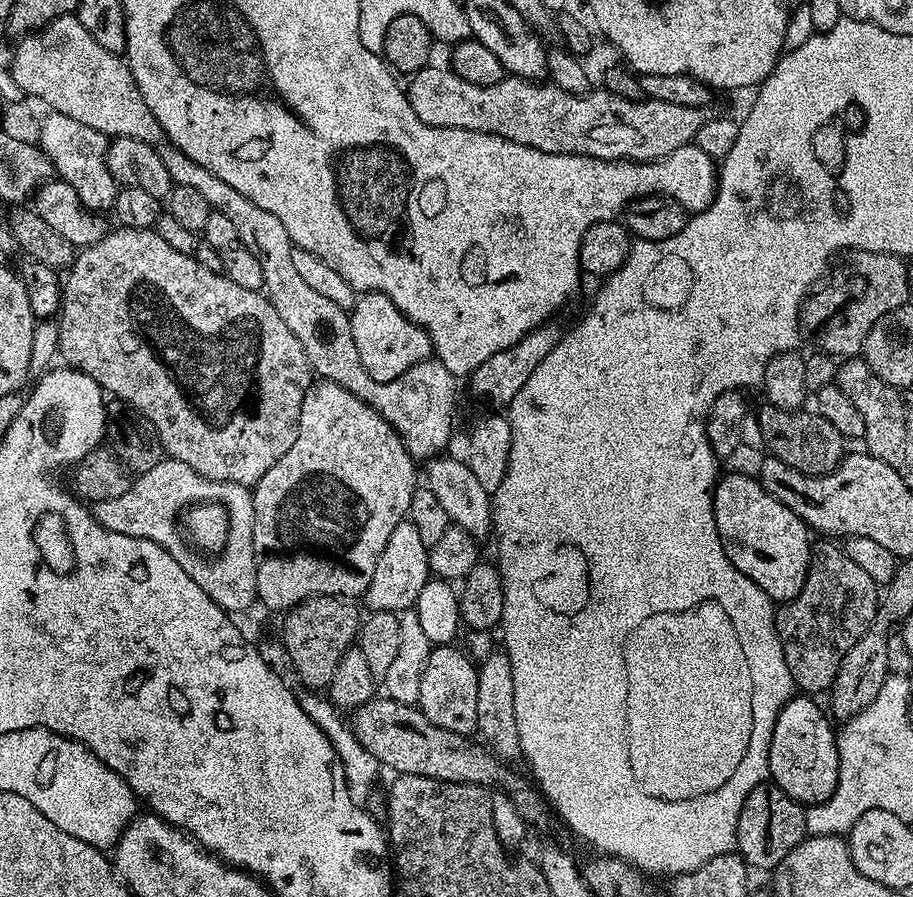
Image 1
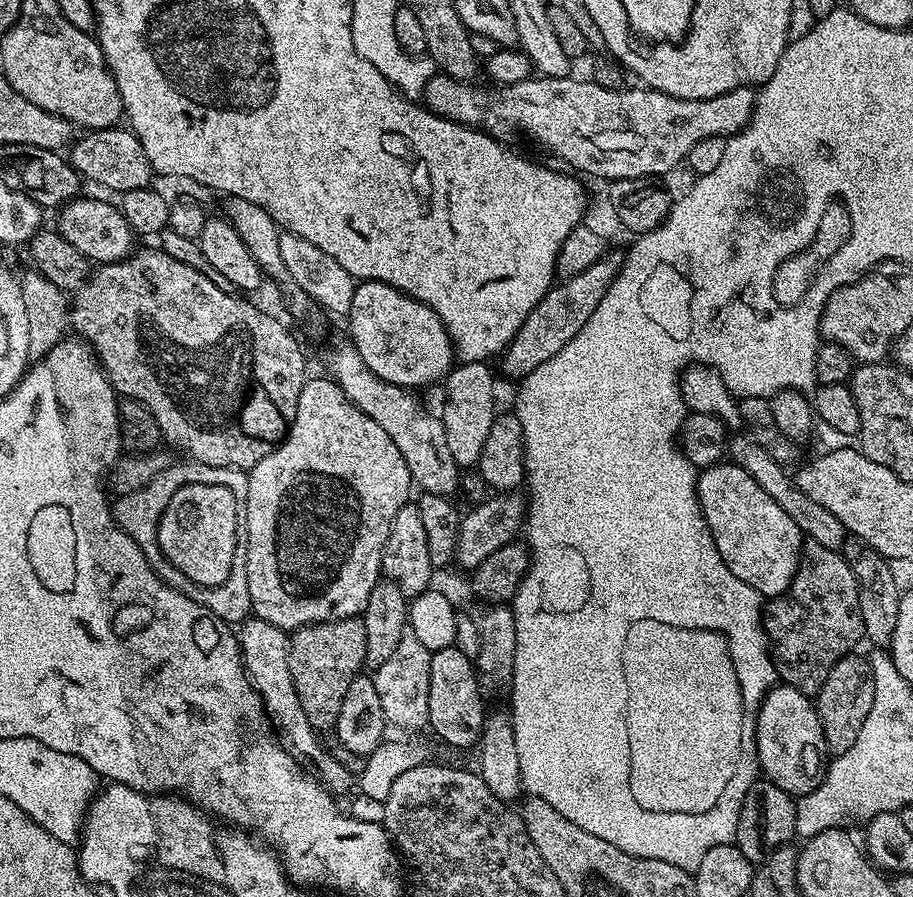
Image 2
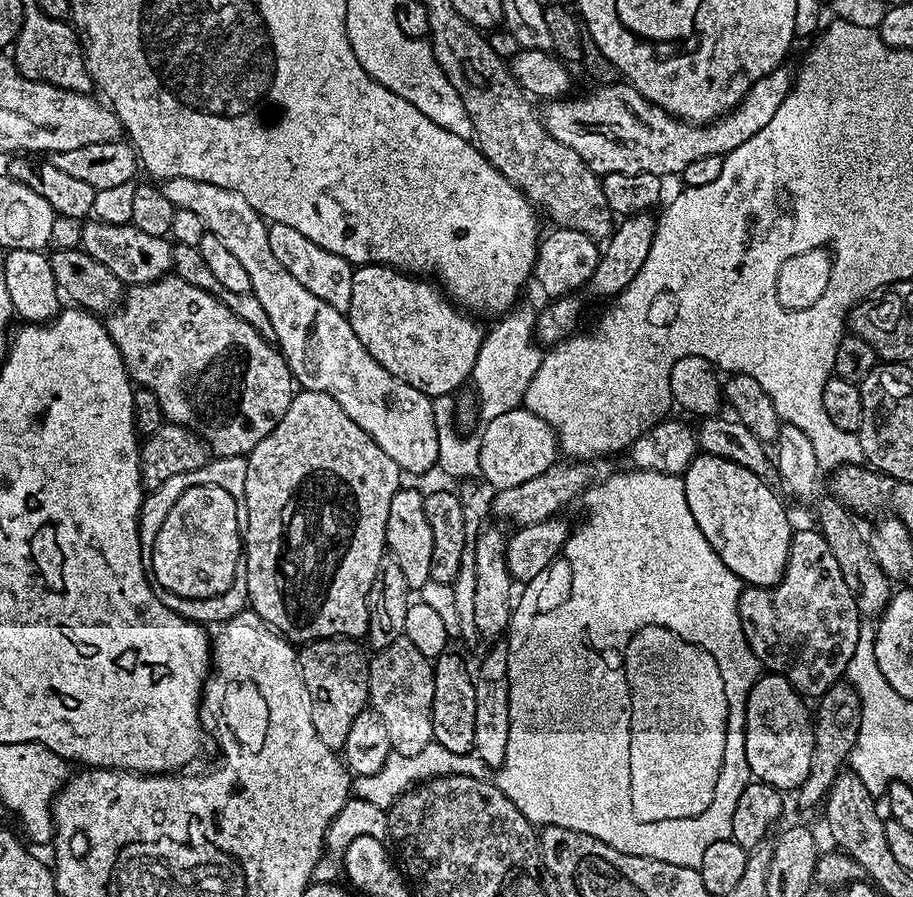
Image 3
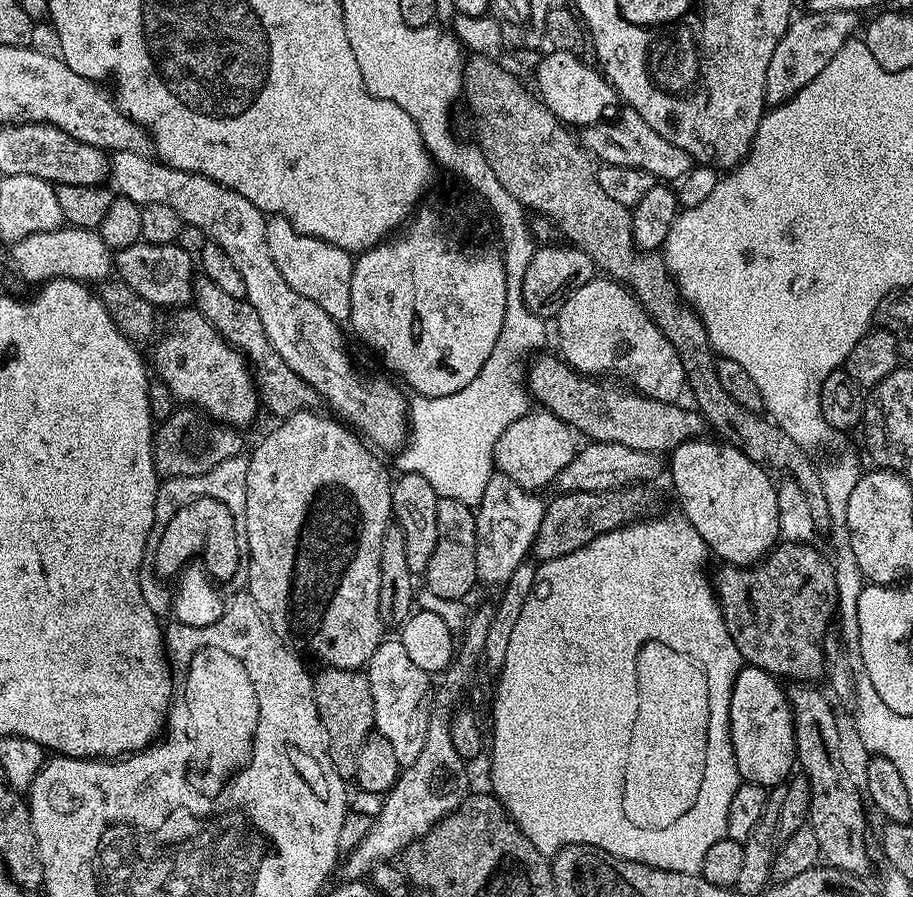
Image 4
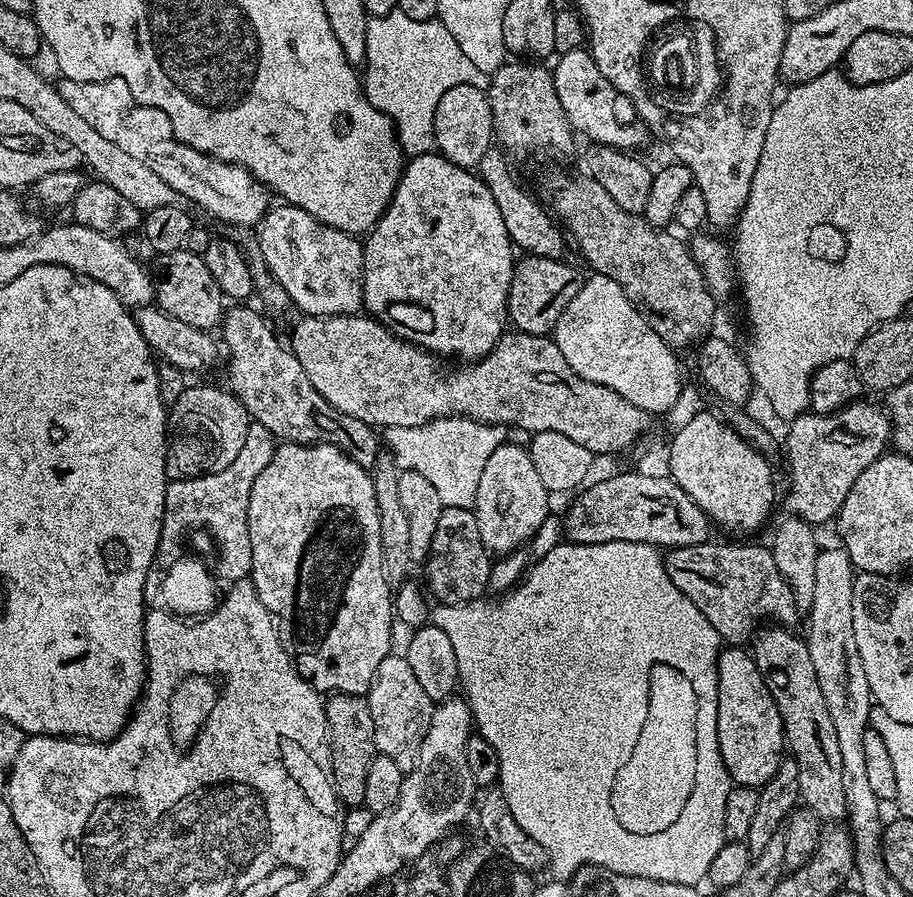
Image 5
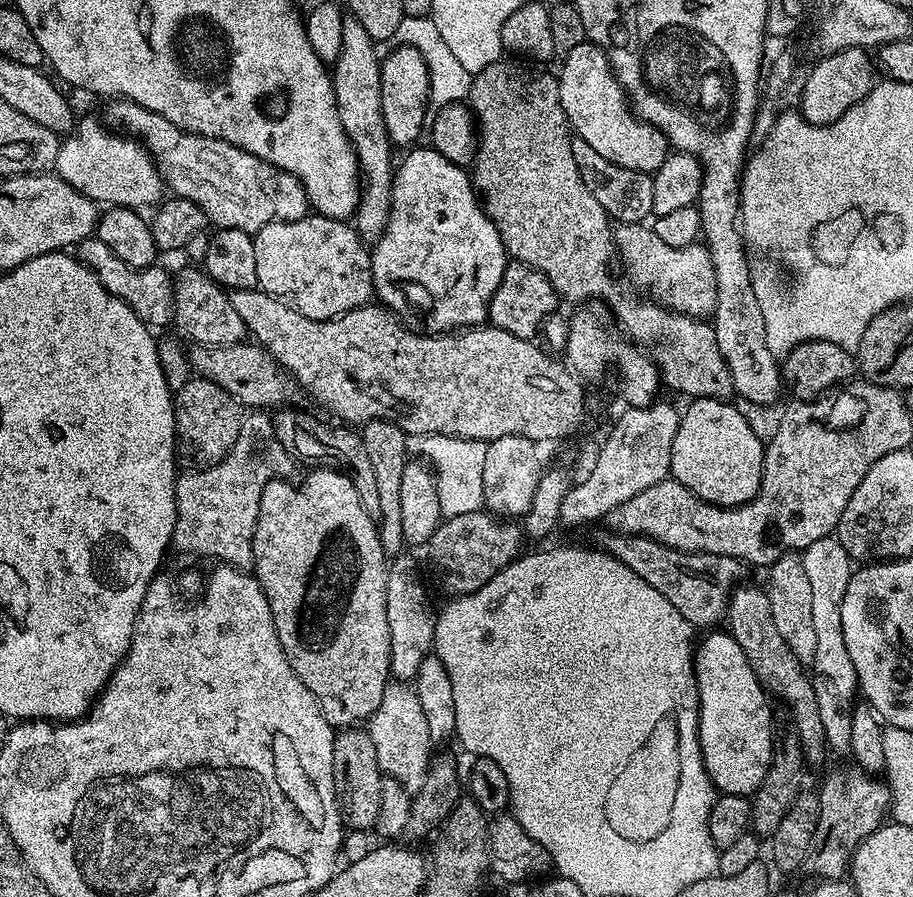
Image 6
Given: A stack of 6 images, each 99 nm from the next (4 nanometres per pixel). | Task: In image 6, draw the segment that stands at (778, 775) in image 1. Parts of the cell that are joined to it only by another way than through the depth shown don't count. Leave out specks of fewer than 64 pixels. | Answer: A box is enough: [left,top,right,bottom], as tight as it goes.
[694,630,772,797]

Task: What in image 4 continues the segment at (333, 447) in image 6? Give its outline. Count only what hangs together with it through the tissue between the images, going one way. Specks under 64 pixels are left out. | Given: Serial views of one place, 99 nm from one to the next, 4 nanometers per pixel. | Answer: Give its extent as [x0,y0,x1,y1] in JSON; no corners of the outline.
[192,274,317,418]

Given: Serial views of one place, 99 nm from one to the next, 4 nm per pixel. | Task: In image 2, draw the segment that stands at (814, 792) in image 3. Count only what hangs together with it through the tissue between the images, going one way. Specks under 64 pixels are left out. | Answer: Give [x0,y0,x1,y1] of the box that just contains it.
[814,654,874,757]

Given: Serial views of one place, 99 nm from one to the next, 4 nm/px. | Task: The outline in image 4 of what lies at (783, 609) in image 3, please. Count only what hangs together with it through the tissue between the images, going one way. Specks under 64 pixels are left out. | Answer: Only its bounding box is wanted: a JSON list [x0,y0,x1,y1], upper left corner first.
[714,542,836,682]

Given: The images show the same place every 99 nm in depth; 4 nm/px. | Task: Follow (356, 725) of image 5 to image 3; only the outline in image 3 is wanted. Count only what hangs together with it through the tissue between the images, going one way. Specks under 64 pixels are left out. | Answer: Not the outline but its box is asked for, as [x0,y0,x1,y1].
[299,638,369,750]

